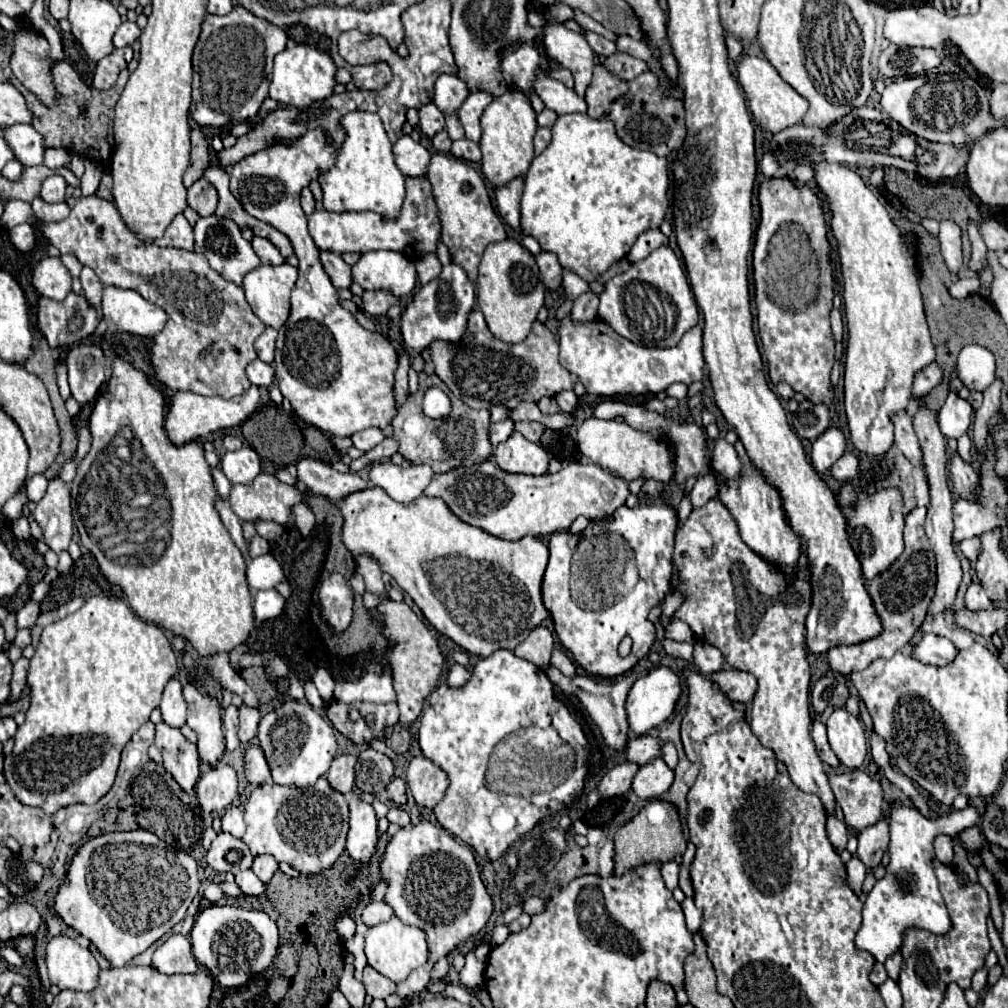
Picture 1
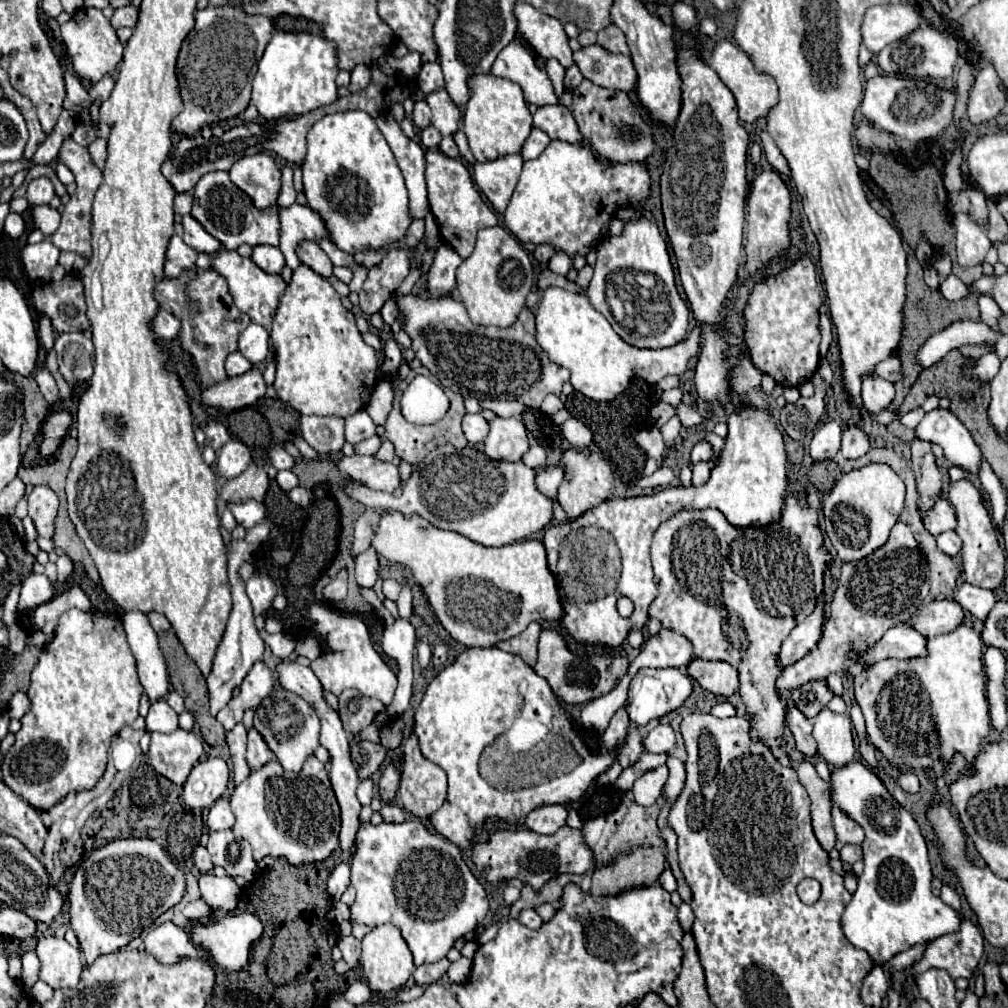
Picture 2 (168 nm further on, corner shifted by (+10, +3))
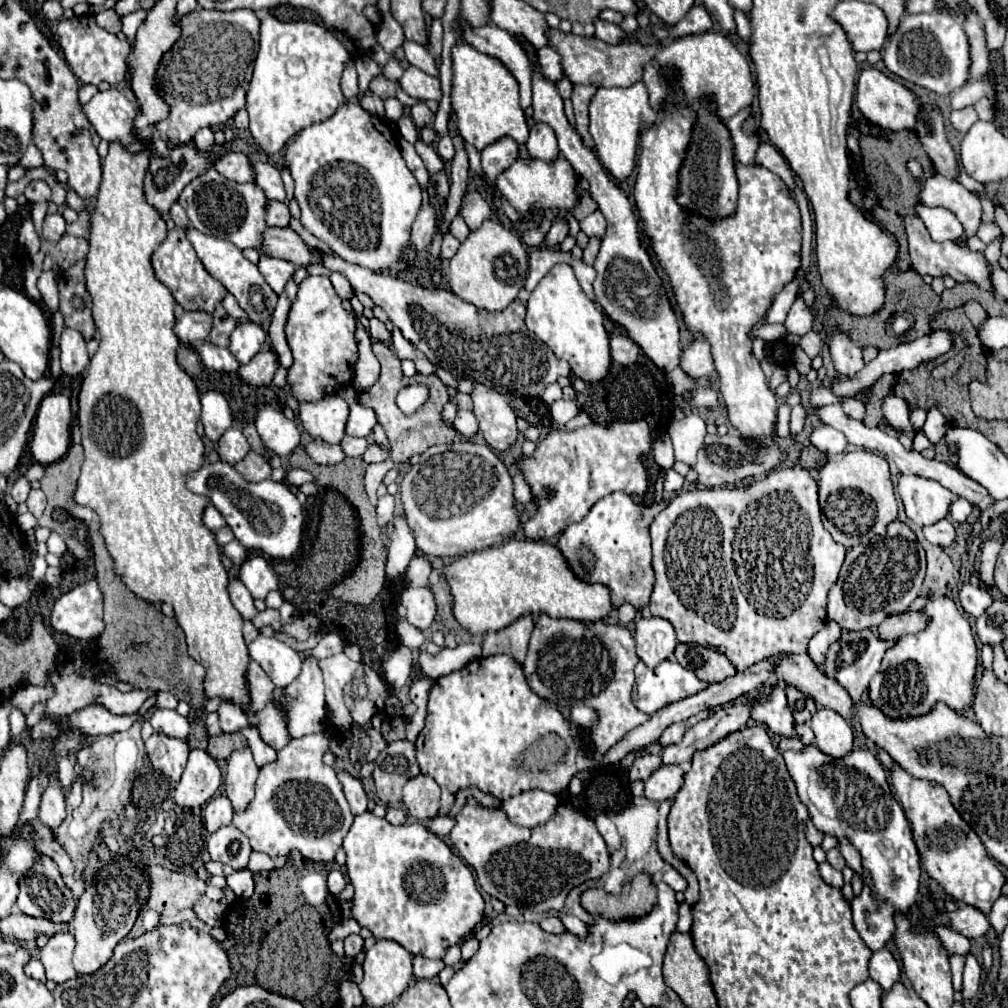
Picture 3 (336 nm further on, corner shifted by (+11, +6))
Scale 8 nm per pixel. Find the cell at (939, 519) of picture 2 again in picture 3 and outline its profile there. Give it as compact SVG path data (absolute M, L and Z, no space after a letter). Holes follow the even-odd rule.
M900 473L896 489L906 515L920 527L944 519L948 515L948 507L960 499L960 495L942 487L938 481L904 473Z

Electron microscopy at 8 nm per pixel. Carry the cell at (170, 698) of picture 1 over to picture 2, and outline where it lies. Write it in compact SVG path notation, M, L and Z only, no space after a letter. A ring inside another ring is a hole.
M153 700L147 714L147 728L153 732L173 732L177 730L177 712L169 708L167 700Z

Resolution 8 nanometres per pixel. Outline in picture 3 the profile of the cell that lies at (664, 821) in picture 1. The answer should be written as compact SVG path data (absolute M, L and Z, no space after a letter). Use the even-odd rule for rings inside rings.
M646 873L630 881L620 895L608 895L604 889L588 889L580 897L580 905L590 915L608 917L608 921L624 921L644 917L656 905L656 887Z

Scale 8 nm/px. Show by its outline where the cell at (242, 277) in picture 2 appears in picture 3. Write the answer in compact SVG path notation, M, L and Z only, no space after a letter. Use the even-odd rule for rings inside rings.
M186 227L184 229L188 241L192 243L194 251L198 253L198 259L204 263L206 271L216 279L220 281L240 303L240 307L250 315L250 319L254 323L262 323L266 321L272 313L274 313L274 307L276 307L276 293L270 289L270 285L264 281L262 273L258 271L258 267L254 263L250 263L240 249L236 249L230 241L224 241L224 239L218 239L218 237L212 237L212 235L204 235L200 233L198 229L194 227Z

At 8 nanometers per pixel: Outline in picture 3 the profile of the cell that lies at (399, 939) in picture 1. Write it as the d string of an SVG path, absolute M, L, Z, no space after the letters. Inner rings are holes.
M382 939L378 941L372 949L366 951L366 961L364 961L364 979L358 983L358 989L370 1007L384 1007L390 1005L394 999L398 999L414 979L412 975L412 955L398 945L396 941Z

